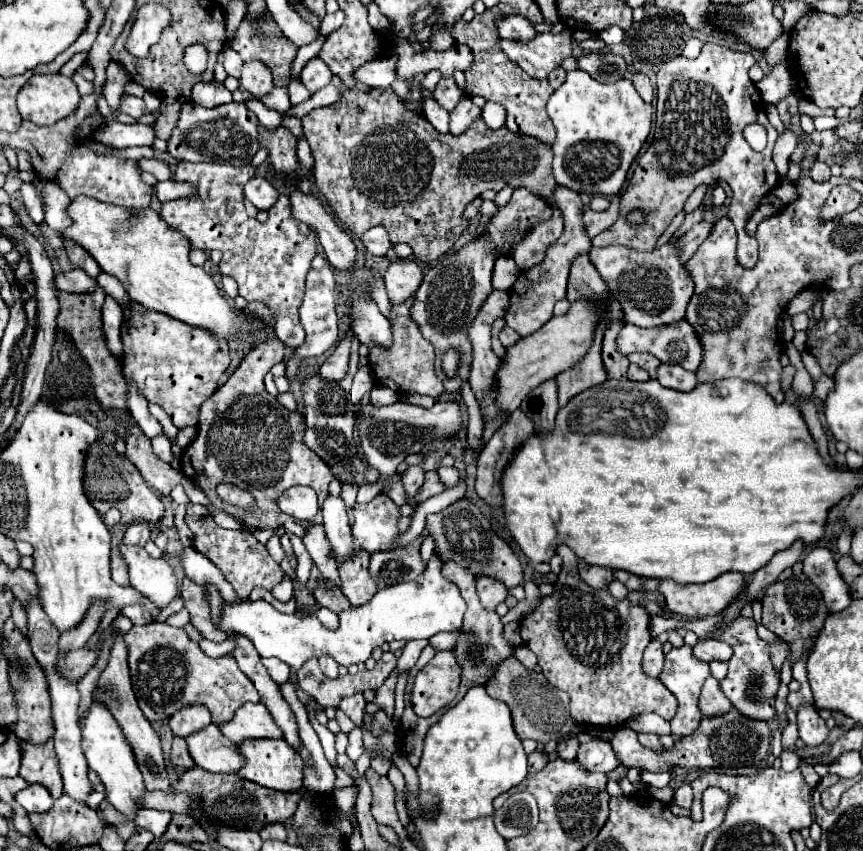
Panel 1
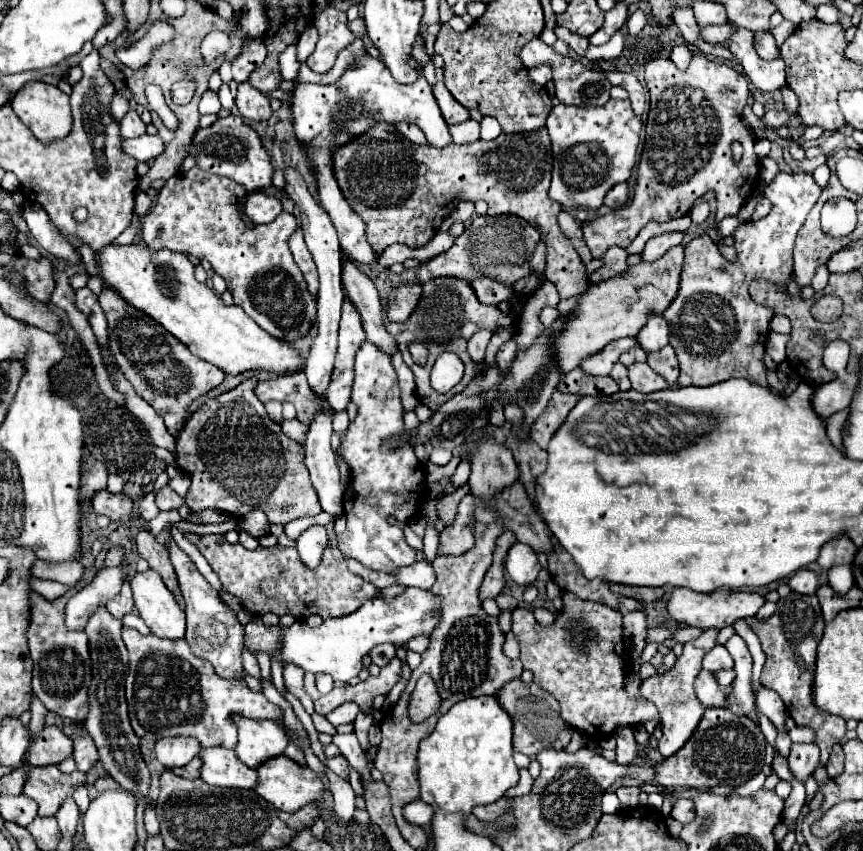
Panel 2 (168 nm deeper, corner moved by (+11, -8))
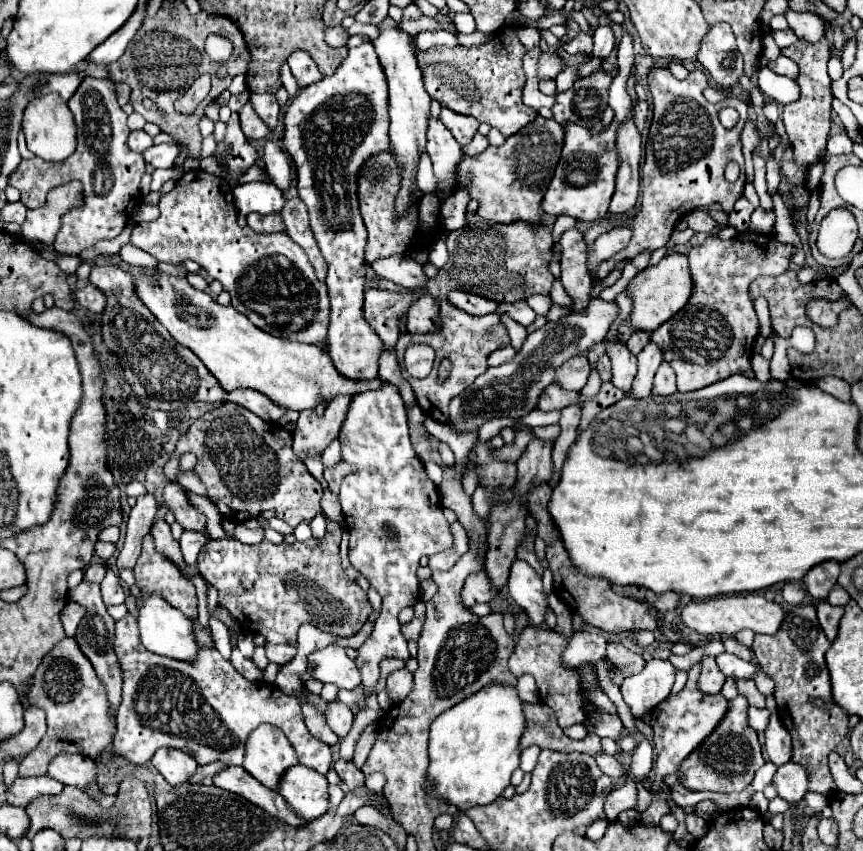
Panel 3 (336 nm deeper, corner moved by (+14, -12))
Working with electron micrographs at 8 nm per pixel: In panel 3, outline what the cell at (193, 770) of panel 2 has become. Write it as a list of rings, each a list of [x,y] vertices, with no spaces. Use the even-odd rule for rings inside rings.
[[[220,761],[212,762],[212,764],[204,764],[204,766],[198,766],[198,770],[196,770],[196,774],[194,774],[194,778],[190,778],[189,782],[194,784],[212,784],[212,774],[214,772],[218,772],[218,770],[222,770],[224,768],[224,764]]]

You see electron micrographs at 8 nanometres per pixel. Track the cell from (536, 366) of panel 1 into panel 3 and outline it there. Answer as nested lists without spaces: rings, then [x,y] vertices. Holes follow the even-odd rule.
[[[670,252],[664,256],[656,266],[648,266],[646,270],[638,272],[624,290],[632,300],[632,314],[630,314],[630,328],[652,332],[658,324],[672,318],[690,298],[690,270],[688,258],[678,252]]]

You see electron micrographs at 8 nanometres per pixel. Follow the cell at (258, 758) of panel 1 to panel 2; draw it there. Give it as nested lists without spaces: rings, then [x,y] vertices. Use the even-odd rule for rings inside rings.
[[[277,756],[277,758],[261,764],[257,768],[257,772],[259,772],[259,786],[255,788],[255,792],[285,812],[293,812],[293,810],[299,810],[301,806],[317,802],[325,792],[323,780],[313,770],[299,766],[297,762],[293,762],[287,756]]]

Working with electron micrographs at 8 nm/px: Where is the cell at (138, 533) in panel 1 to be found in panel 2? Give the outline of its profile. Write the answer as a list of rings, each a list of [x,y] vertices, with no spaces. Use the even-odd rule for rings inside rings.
[[[111,548],[111,550],[107,552],[105,560],[103,560],[103,564],[105,564],[107,568],[111,568],[111,566],[119,566],[121,562],[123,562],[123,548]]]

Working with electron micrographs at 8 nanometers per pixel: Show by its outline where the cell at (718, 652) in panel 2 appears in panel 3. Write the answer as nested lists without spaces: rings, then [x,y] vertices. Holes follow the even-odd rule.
[[[728,652],[718,654],[716,664],[722,670],[722,674],[728,678],[752,678],[754,676],[754,664],[752,662],[744,662],[738,656],[728,654]]]

